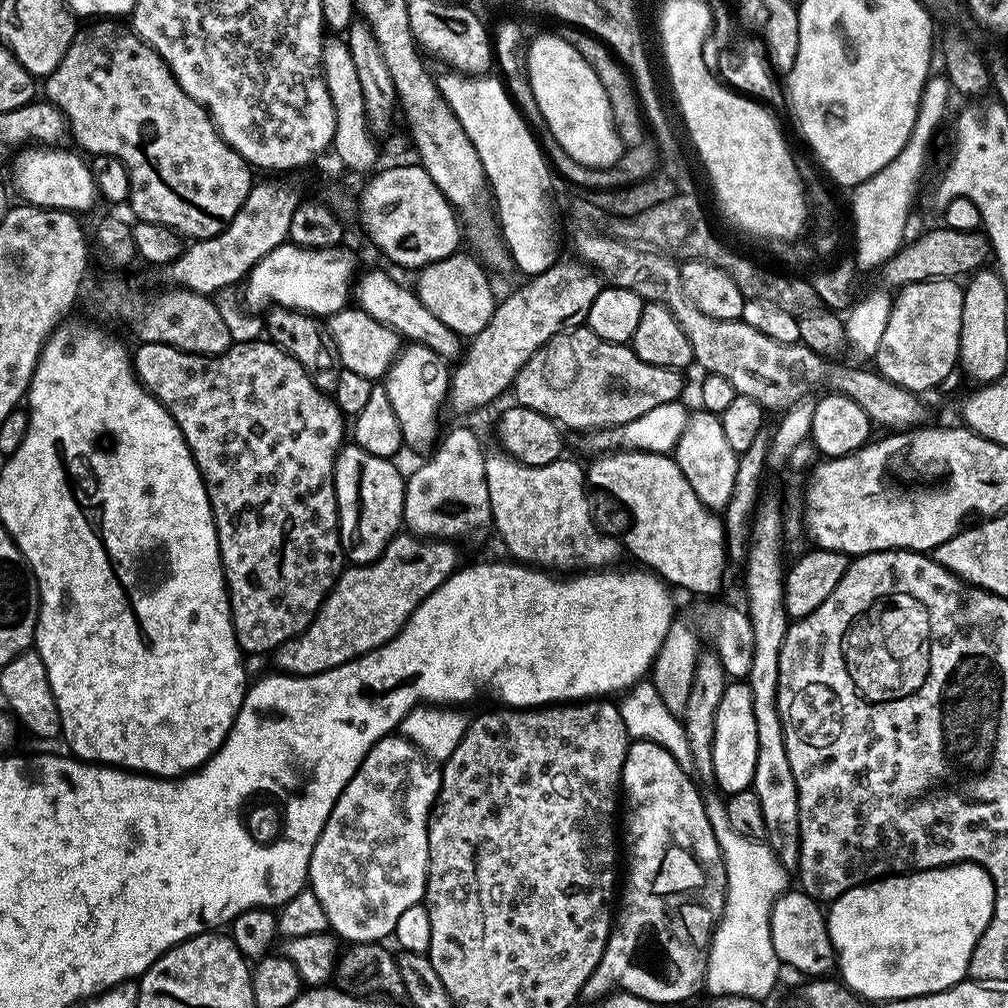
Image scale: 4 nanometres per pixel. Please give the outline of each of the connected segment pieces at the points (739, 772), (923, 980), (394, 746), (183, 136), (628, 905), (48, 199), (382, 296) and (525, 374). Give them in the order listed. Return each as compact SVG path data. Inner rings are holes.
M747 682L725 683L722 700L718 704L716 725L714 726L713 764L715 787L724 794L751 789L754 778L754 766L758 762L758 726L754 726L754 698Z
M950 864L947 868L931 868L925 872L910 872L907 874L893 874L885 876L879 880L870 880L867 884L859 884L846 894L842 894L837 900L831 901L826 908L826 919L828 921L828 933L830 942L836 951L836 968L839 979L852 992L856 993L864 1000L873 1002L878 1000L901 1000L902 998L914 998L922 994L934 994L938 990L946 990L950 986L959 984L961 980L968 976L968 963L972 957L974 946L978 938L988 929L988 923L992 921L992 915L996 909L996 886L993 884L990 874L980 864ZM917 944L924 948L924 961L912 956L912 947Z
M399 734L384 736L366 754L366 758L358 766L354 778L342 790L338 802L334 802L334 810L330 810L330 818L314 846L314 854L310 858L308 867L308 884L310 891L322 902L322 910L326 910L329 929L341 941L354 944L375 944L384 942L395 933L398 918L409 907L421 903L424 899L424 887L428 881L428 814L436 802L436 795L440 789L441 769L433 766L428 757Z
M100 18L89 24L92 24L89 28L81 27L77 31L75 38L70 42L70 50L66 50L62 62L58 62L56 69L43 81L43 91L44 88L48 91L47 103L55 104L59 108L68 122L71 139L76 139L81 144L79 147L85 153L92 156L116 156L123 162L130 178L130 194L127 203L132 204L132 212L136 215L137 221L145 220L146 222L161 224L171 228L173 232L189 241L205 240L223 232L224 227L232 221L234 214L238 214L242 202L246 202L246 198L250 194L254 183L253 169L225 142L223 136L214 126L214 122L209 118L208 111L196 101L194 96L190 96L180 89L178 82L172 76L172 71L164 65L164 60L150 45L142 42L142 38L138 38L127 23L117 22L112 18Z
M632 740L622 766L620 783L623 799L628 799L632 807L632 825L622 836L623 843L624 840L628 843L628 873L622 876L622 895L612 933L608 935L598 966L584 983L583 995L596 1002L617 988L657 1006L680 1004L704 988L708 945L712 943L712 933L720 920L724 894L728 891L724 859L708 821L704 796L699 792L697 781L685 768L678 766L665 748L649 740Z
M28 146L15 153L11 161L12 180L20 191L21 201L33 204L36 208L57 208L59 212L73 214L88 212L98 204L96 183L89 161L79 151L64 150L60 146Z
M368 272L364 277L362 276L359 277L354 288L354 300L363 312L370 314L370 318L390 326L405 341L421 344L434 350L434 354L438 354L446 362L455 361L461 355L462 338L460 335L450 330L446 322L434 318L434 314L430 314L430 310L422 306L422 302L409 285L407 288L406 285L399 284L388 272Z
M586 326L570 328L550 338L533 354L518 370L510 392L516 395L515 403L522 408L538 410L538 414L546 414L557 424L568 428L616 428L619 424L634 422L646 414L646 410L654 410L654 406L675 404L684 392L683 371L666 366L650 366L650 362L642 362L638 354L628 344L606 342L606 338L598 338Z

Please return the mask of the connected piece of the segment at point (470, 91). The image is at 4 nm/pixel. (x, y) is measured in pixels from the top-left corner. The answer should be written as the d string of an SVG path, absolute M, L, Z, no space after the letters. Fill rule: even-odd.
M448 70L445 73L445 76L441 75L438 80L440 96L448 103L450 110L454 110L462 130L466 130L466 138L470 138L470 142L474 142L474 150L478 150L478 158L484 167L484 179L494 201L494 215L500 225L504 245L512 256L515 271L525 272L525 277L531 278L550 270L558 260L556 216L552 213L554 172L548 163L548 157L544 155L539 139L520 115L519 108L508 95L508 89L499 75L470 76L455 70Z

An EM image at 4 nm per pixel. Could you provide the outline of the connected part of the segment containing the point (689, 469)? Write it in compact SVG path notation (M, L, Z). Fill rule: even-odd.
M696 410L691 413L682 430L682 438L678 438L674 449L676 465L682 470L686 482L690 482L690 490L702 498L707 508L723 510L734 493L735 472L738 470L738 454L726 442L722 434L722 424L717 413Z

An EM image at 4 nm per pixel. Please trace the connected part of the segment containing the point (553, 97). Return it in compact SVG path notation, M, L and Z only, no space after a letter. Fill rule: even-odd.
M563 35L540 36L527 45L526 63L534 102L538 102L544 127L554 134L558 146L582 166L615 168L618 158L624 156L626 145L616 133L606 90L602 90L598 74L594 74L590 62L582 58L580 49Z

